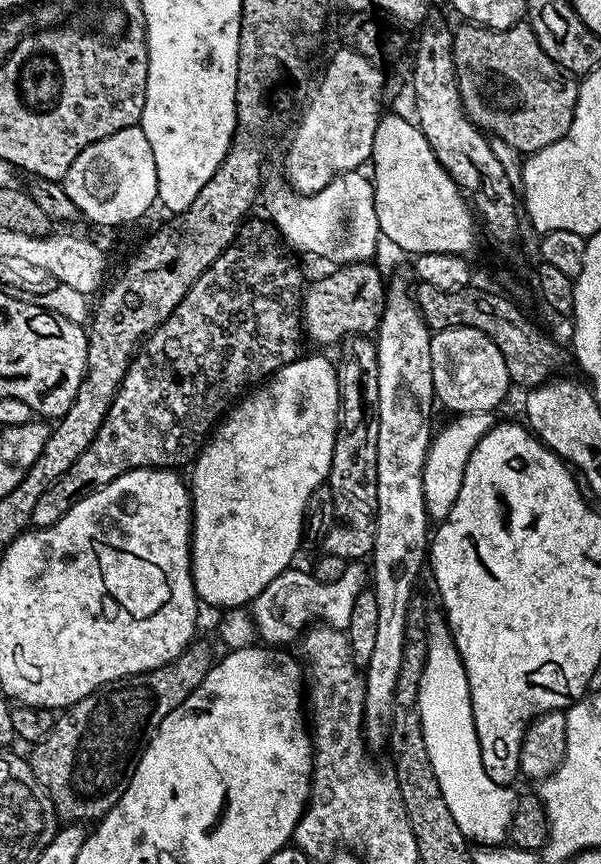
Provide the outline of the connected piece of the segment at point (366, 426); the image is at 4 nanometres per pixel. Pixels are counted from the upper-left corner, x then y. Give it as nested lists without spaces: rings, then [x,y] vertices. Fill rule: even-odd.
[[[352,338],[343,345],[344,361],[339,361],[336,377],[340,383],[340,414],[332,468],[326,487],[332,491],[336,519],[324,535],[322,548],[347,561],[367,557],[376,537],[378,506],[378,362],[376,346],[368,338]]]

